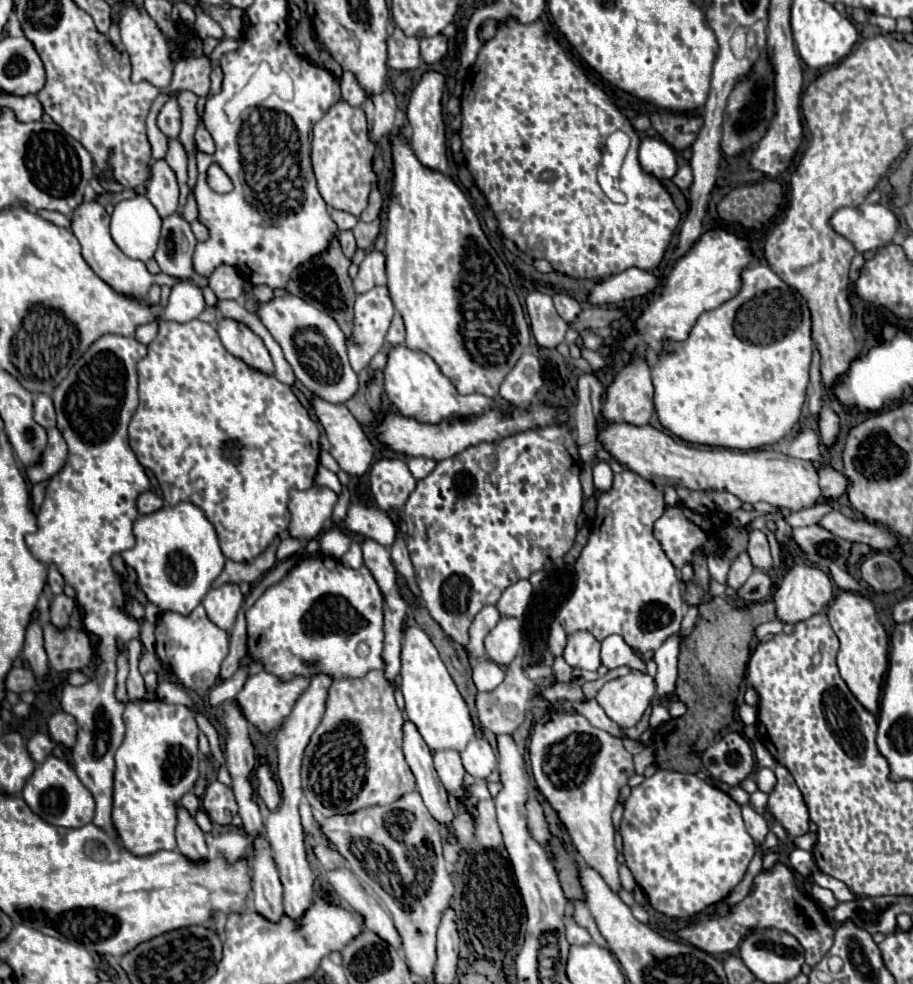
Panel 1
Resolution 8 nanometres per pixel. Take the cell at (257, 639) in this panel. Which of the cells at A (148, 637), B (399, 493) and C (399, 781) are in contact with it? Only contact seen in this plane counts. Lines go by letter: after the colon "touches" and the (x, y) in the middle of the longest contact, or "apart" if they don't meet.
A: apart
B: apart
C: touches (360, 676)

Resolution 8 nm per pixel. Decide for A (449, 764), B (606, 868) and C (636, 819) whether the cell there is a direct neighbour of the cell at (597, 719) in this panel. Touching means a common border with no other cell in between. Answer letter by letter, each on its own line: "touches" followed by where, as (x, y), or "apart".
A: apart
B: touches (598, 727)
C: apart

